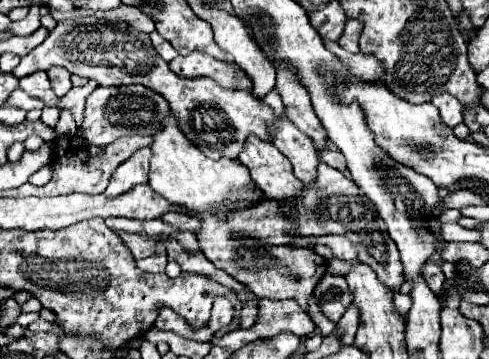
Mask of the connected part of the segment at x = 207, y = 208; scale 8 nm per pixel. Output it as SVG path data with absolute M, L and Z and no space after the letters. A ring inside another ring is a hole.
M170 115L168 123L154 135L150 145L152 159L150 159L150 187L160 193L166 201L176 205L186 205L194 213L208 213L208 215L228 215L226 209L216 209L226 197L234 195L244 185L254 185L250 179L248 169L234 159L218 159L212 161L200 149L184 137L180 131L176 117Z

